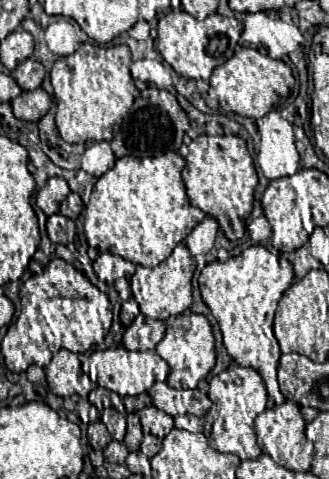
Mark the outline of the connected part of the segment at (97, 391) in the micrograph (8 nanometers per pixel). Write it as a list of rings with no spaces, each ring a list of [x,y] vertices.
[[[97,387],[93,389],[88,396],[89,402],[98,409],[100,415],[104,410],[103,398],[105,397],[105,395],[107,396],[110,393],[111,392],[106,390],[105,388]]]

